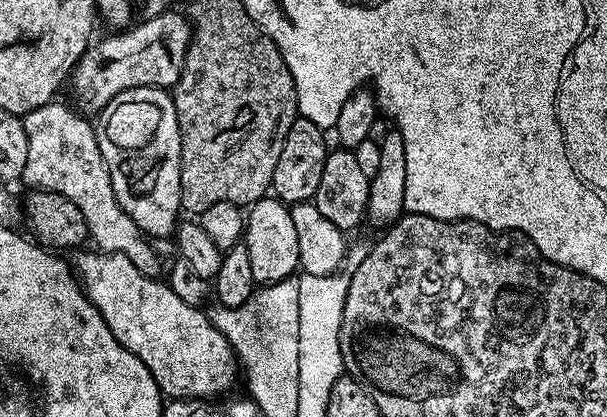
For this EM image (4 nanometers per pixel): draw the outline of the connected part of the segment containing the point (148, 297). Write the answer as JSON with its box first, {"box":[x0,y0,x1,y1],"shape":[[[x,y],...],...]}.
{"box":[75,252,239,400],"shape":[[[92,252],[81,254],[75,262],[75,273],[85,291],[85,297],[91,299],[93,306],[103,316],[107,328],[111,328],[111,336],[127,348],[143,364],[147,364],[147,372],[155,378],[155,384],[162,395],[169,400],[213,400],[225,396],[236,382],[239,382],[239,363],[233,353],[231,344],[219,333],[209,320],[204,309],[186,304],[179,300],[175,292],[164,281],[149,278],[127,256],[122,254],[106,254]]]}

